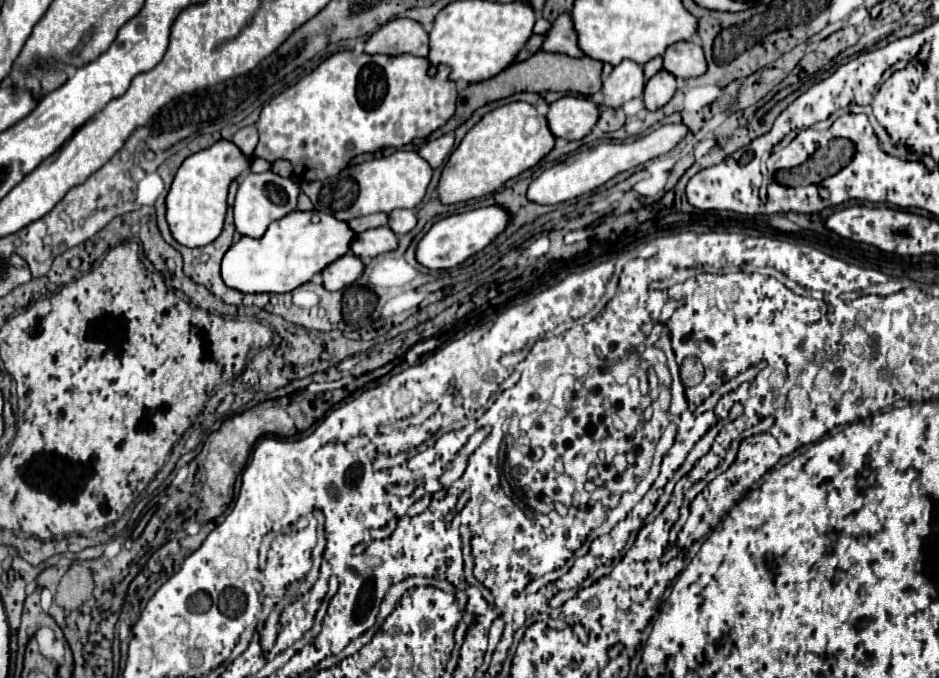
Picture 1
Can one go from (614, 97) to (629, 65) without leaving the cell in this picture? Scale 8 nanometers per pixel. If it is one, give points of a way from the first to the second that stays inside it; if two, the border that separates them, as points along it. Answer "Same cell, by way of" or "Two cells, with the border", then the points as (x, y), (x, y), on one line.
Same cell, by way of (630, 83)

